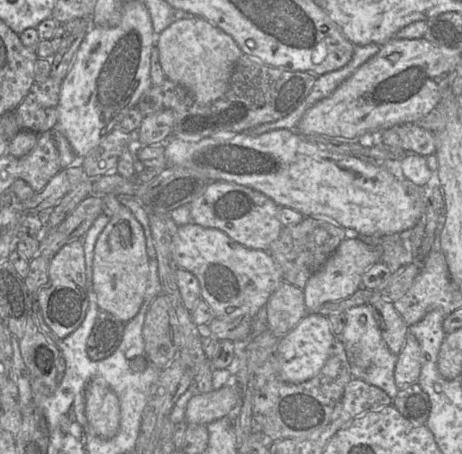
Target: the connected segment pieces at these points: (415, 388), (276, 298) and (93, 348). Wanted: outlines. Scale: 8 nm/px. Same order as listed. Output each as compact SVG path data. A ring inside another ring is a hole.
M418 383L399 390L392 405L414 424L425 425L430 414L430 400Z
M283 281L266 303L268 329L279 339L291 331L308 312L303 290Z
M100 310L86 345L88 357L100 361L109 357L122 340L125 323Z

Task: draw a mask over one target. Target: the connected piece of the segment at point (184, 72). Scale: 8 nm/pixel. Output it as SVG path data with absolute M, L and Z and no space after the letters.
M178 14L172 23L155 38L159 62L166 79L186 88L201 105L210 104L226 92L233 68L242 51L223 30L193 15Z

